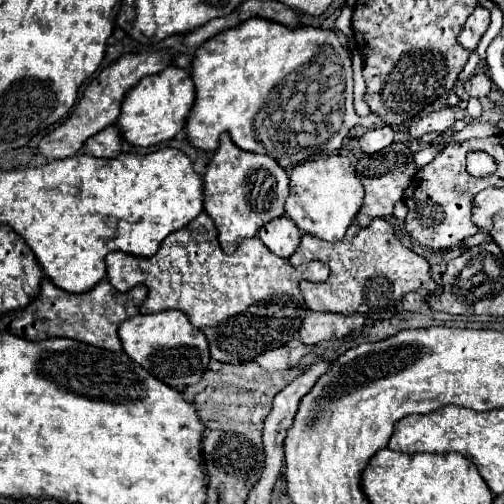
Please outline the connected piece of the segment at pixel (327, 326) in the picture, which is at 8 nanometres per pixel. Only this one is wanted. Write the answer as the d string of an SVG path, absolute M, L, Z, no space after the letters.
M311 313L303 319L299 329L299 341L303 345L315 345L329 339L341 339L347 333L363 327L363 315L339 315L339 313Z

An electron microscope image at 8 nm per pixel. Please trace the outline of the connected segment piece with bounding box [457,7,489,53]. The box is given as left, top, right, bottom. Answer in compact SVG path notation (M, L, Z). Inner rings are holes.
M477 7L469 15L469 19L465 21L461 33L457 35L459 45L463 45L463 49L467 49L469 53L473 53L477 49L483 33L487 31L487 27L489 27L489 11L483 9L483 7Z

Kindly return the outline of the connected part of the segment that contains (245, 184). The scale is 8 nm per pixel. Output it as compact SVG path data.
M227 133L221 135L219 149L215 151L213 159L209 161L207 171L203 175L203 181L205 181L203 183L203 195L205 195L203 209L213 219L213 223L217 225L219 243L221 243L223 251L227 251L227 253L233 253L237 249L237 245L245 237L255 237L257 231L265 223L269 223L269 221L285 215L285 199L289 195L289 175L277 165L277 161L273 157L269 157L269 155L257 155L257 153L247 153L247 151L235 147Z

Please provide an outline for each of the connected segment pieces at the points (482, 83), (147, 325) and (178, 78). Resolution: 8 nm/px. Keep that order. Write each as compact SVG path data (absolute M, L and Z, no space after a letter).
M477 73L473 77L469 77L463 87L465 87L465 93L471 95L471 97L485 97L489 95L489 89L491 89L491 79L485 75L485 73Z
M161 311L151 315L135 315L119 325L119 339L123 345L123 351L137 361L141 367L145 367L153 377L161 379L169 387L181 391L193 383L197 383L203 373L209 367L209 349L207 339L201 331L195 333L191 327L187 315L181 311Z
M165 67L157 75L147 75L127 93L127 101L123 101L123 111L117 119L119 133L123 139L135 147L151 147L161 141L173 139L185 127L185 115L191 109L195 85L191 83L191 75L187 69Z

